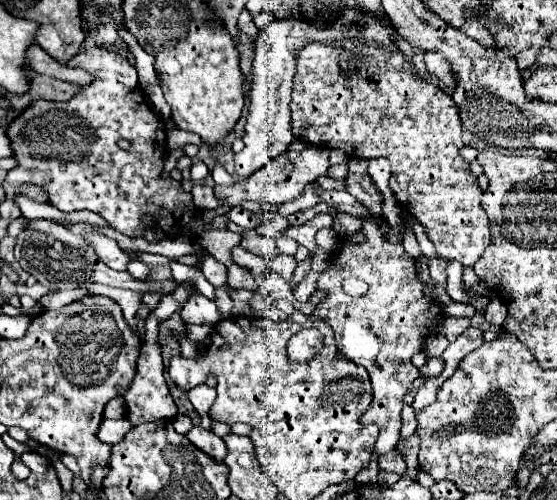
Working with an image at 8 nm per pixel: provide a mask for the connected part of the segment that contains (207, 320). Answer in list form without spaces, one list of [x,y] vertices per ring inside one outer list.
[[[189,297],[189,301],[179,311],[183,323],[187,325],[215,325],[221,321],[221,315],[217,311],[215,301],[209,301],[207,297]]]

